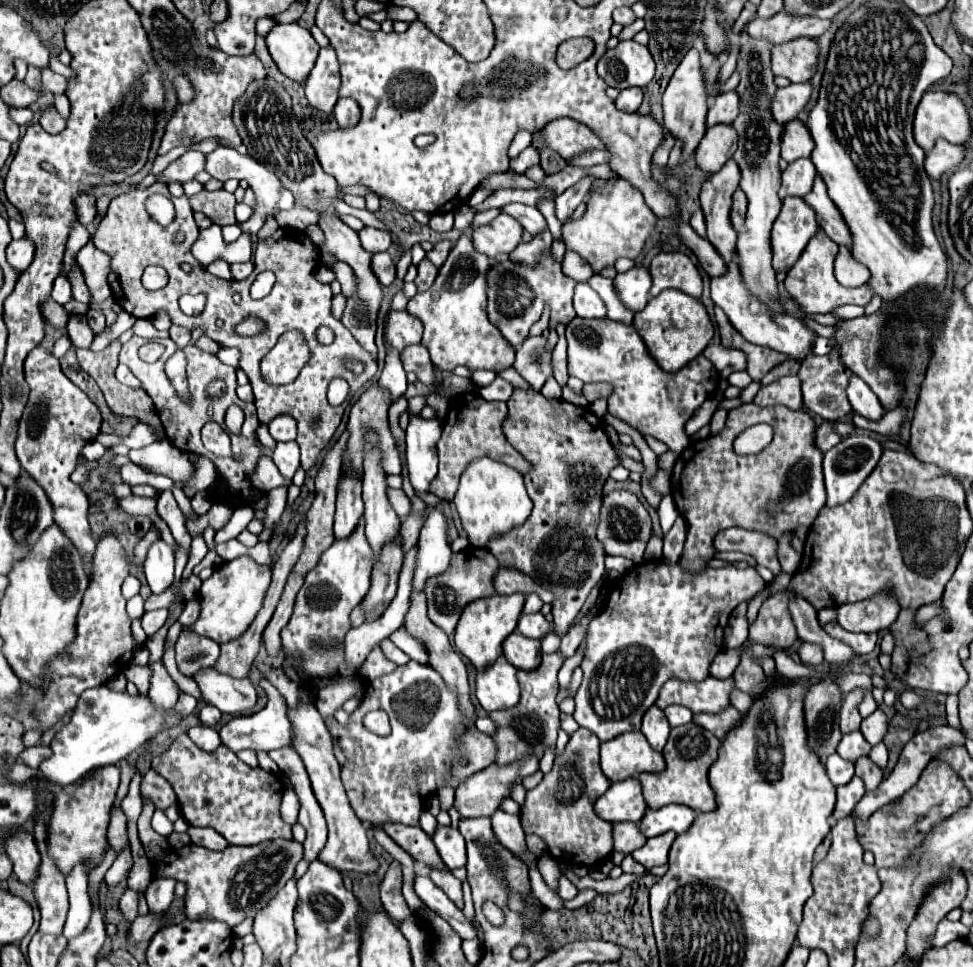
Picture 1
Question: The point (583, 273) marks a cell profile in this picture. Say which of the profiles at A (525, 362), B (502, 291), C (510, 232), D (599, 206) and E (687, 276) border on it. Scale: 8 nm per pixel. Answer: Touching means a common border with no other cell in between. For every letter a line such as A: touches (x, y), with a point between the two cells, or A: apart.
A: apart
B: touches (566, 275)
C: apart
D: touches (583, 259)
E: apart

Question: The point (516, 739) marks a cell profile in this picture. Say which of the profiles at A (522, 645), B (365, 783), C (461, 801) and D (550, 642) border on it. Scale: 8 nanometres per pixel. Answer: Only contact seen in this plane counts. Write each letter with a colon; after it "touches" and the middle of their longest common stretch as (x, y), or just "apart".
A: touches (534, 667)
B: touches (496, 748)
C: touches (517, 761)
D: touches (550, 653)

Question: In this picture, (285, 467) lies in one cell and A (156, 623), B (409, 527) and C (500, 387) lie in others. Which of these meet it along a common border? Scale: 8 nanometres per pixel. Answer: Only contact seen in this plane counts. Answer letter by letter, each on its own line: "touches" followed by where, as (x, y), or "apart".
A: apart
B: apart
C: apart

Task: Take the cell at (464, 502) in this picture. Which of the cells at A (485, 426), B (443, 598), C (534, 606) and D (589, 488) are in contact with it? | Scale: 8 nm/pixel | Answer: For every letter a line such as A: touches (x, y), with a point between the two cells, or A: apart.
A: touches (489, 457)
B: touches (477, 546)
C: apart
D: touches (525, 518)

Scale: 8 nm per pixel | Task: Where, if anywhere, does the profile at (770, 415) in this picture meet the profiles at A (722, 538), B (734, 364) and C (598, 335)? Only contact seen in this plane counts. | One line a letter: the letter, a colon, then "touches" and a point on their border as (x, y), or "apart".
A: touches (740, 527)
B: apart
C: touches (686, 447)

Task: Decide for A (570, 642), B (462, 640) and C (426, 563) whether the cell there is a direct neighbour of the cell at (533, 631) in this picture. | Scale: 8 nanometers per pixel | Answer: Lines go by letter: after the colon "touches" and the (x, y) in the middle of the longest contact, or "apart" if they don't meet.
A: apart
B: touches (517, 622)
C: apart

